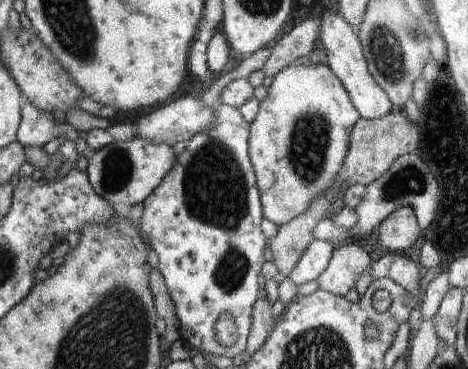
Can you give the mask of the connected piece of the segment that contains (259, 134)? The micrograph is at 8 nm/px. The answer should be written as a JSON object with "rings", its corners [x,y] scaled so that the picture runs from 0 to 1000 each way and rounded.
{"rings":[[[620,176],[583,209],[568,266],[553,276],[547,320],[532,333],[532,425],[547,474],[562,591],[596,615],[643,583],[671,537],[703,518],[737,436],[752,344],[771,314],[731,220],[699,179]]]}

